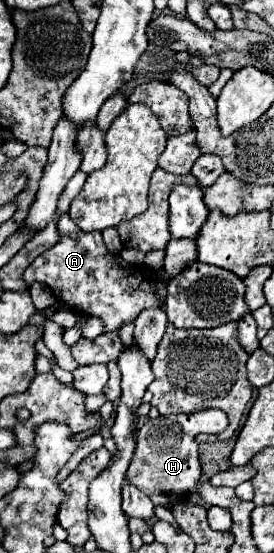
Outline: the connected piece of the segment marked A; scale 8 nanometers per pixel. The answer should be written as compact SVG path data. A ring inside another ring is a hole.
M64 213L56 221L60 239L56 245L40 253L24 271L28 285L34 281L44 283L52 289L54 297L62 303L68 303L72 311L86 311L104 321L104 331L120 329L124 323L134 321L136 315L148 307L160 307L162 303L154 297L156 275L144 265L132 265L112 255L104 241L102 233L84 233L78 231L78 225Z

